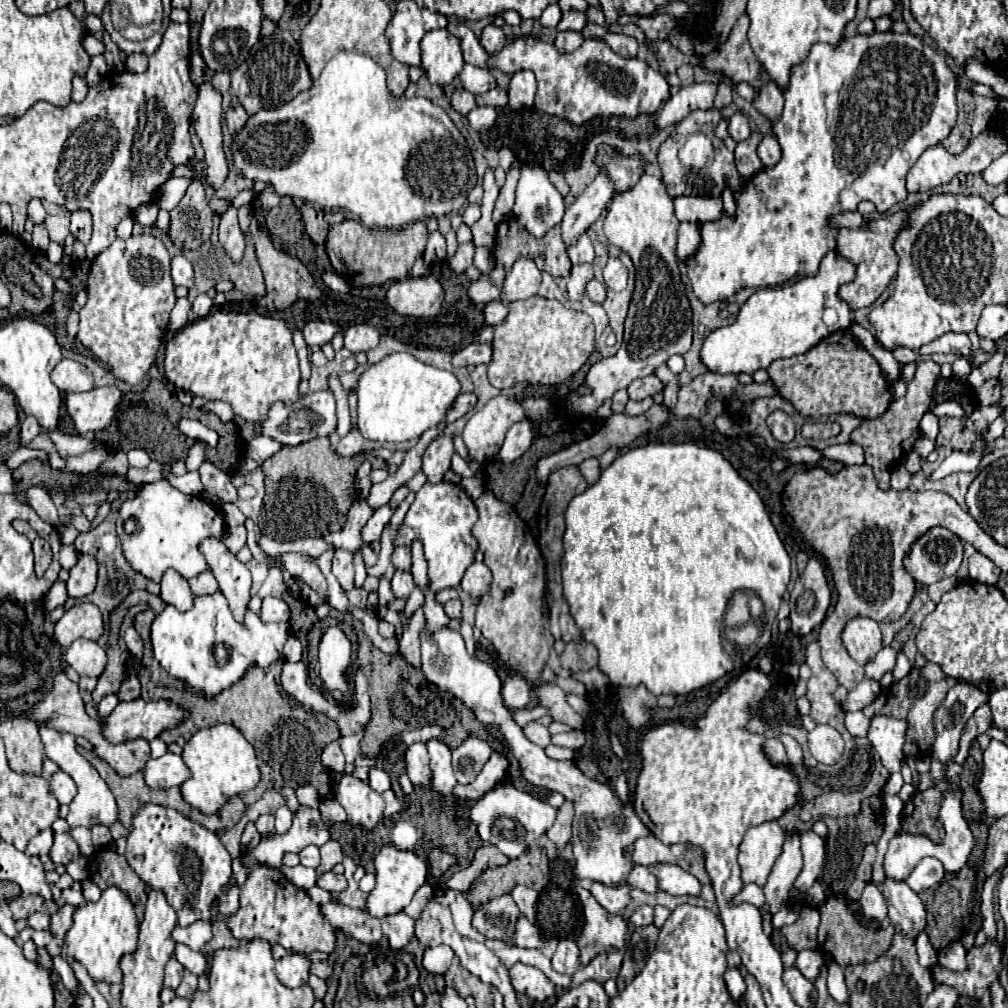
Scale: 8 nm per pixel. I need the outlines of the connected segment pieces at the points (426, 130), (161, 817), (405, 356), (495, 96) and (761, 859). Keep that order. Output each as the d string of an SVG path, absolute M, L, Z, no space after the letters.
M339 51L325 65L321 77L317 81L313 81L311 89L301 91L301 95L293 97L289 103L285 103L285 105L281 105L277 109L261 109L255 115L251 115L247 119L245 127L241 127L241 131L237 131L237 135L233 135L233 141L231 141L229 149L233 153L233 157L231 157L233 159L233 167L237 169L237 173L241 177L251 179L251 181L263 181L263 183L271 185L277 195L299 197L299 199L305 199L305 202L329 210L346 209L351 211L353 215L357 215L361 219L361 223L367 225L367 227L399 229L405 223L413 223L417 219L427 219L431 215L441 217L441 215L447 215L447 213L457 213L467 203L467 193L477 183L475 165L473 165L471 151L467 149L467 141L459 133L459 129L453 125L449 115L441 107L433 105L425 97L413 97L413 99L405 99L405 97L397 99L397 97L393 97L391 91L387 89L383 67L379 63L375 63L369 55L359 53L359 51Z
M147 803L133 817L133 831L127 837L127 863L153 889L161 889L175 909L179 925L191 925L197 919L213 919L211 903L221 897L223 885L231 877L231 857L219 837L187 819L175 809Z
M399 351L369 365L353 389L357 393L359 433L371 441L397 443L419 439L425 429L437 425L453 405L459 393L459 381L451 371L437 369L411 353Z
M497 87L483 95L477 95L477 105L491 105L491 107L505 107L507 105L507 91Z
M767 821L751 827L739 847L741 877L745 883L757 883L763 887L771 873L775 859L781 853L785 841L785 831L777 821Z

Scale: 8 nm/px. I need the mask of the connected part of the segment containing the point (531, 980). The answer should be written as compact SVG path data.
M517 963L509 969L511 973L511 983L515 987L515 991L543 1003L549 997L555 997L559 991L557 987L553 987L553 983L549 983L549 979L545 979L545 975L541 975L541 971L537 971L537 967L529 967L523 963Z

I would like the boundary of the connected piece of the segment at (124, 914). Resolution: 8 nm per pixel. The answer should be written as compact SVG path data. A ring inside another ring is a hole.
M107 887L97 903L83 903L75 909L73 925L65 935L67 953L81 961L95 981L121 983L119 959L125 953L133 953L137 947L137 917L133 903L119 887Z

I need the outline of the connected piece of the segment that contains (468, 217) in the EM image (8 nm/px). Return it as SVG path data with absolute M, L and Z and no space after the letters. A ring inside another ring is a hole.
M469 203L469 205L465 207L465 211L463 211L463 221L465 221L465 225L471 227L479 217L481 217L481 207L479 207L477 203Z

